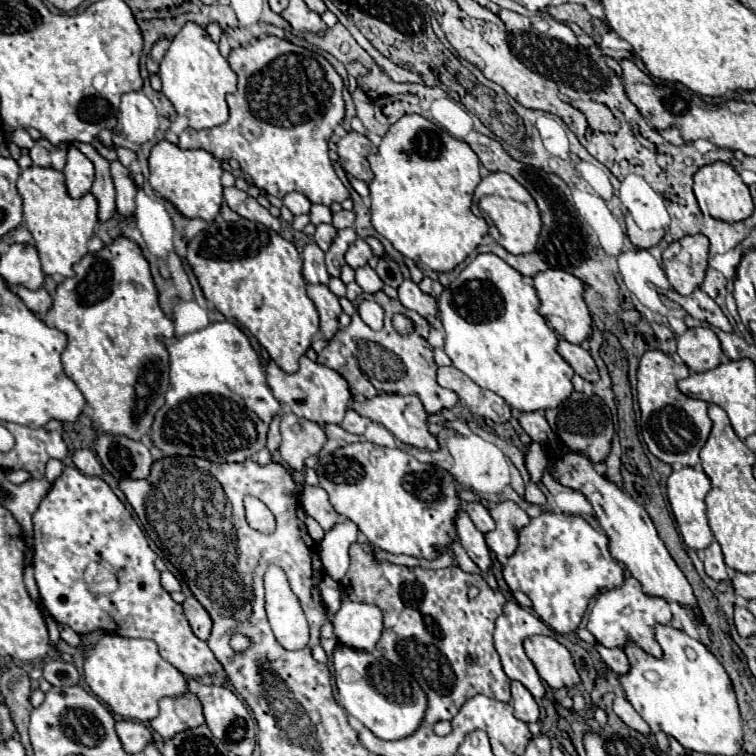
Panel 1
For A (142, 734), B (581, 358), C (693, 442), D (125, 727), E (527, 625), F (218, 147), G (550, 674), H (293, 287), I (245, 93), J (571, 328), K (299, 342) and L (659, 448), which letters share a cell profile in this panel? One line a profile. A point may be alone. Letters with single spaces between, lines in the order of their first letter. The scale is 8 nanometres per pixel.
A D
B
C L
E
F I
G
H K
J

